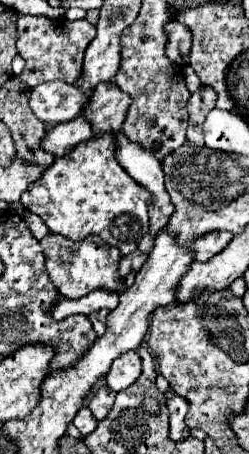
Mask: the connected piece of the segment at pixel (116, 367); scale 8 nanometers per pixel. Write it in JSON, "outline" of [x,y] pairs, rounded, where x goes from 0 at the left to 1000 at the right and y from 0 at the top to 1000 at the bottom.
{"outline":[[[510,773],[486,786],[470,786],[430,822],[430,848],[446,861],[478,866],[510,852],[526,852],[526,844],[542,844],[542,835],[558,830],[566,817],[566,791],[542,773]]]}

